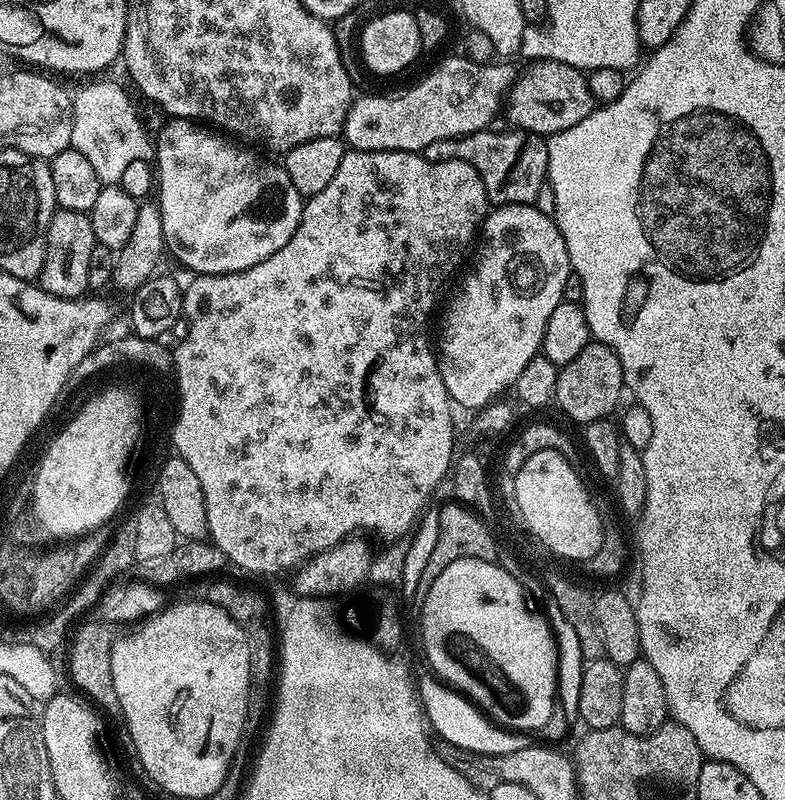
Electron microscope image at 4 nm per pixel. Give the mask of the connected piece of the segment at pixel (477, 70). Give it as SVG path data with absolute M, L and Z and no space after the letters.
M463 54L448 56L425 80L393 96L360 96L353 99L344 119L343 139L352 150L422 150L430 142L442 142L485 131L501 115L506 97L513 90L518 71L512 62L479 64Z

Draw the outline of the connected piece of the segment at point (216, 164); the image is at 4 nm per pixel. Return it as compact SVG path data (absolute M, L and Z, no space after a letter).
M172 118L167 121L169 124L160 132L160 137L155 137L155 157L154 168L158 173L158 203L160 205L160 213L162 214L162 226L164 227L165 241L170 242L170 252L176 256L180 256L180 260L184 264L188 264L188 268L192 274L203 274L206 276L221 276L222 274L230 274L231 272L241 272L250 266L254 266L258 262L262 262L266 258L270 258L270 254L274 254L274 250L282 250L282 246L286 246L286 242L290 242L290 238L294 234L294 230L300 221L300 210L302 207L302 197L298 194L298 190L294 190L294 182L290 182L290 178L284 173L283 167L279 163L267 164L264 160L259 160L252 152L247 152L239 143L227 144L223 140L223 135L217 134L215 131L209 130L207 127L201 126L195 120L186 120L183 118Z

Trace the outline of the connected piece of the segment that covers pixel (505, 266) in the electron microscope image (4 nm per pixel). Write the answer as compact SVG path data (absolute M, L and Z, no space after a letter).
M500 204L493 207L488 213L488 217L484 219L483 225L478 233L480 253L476 256L476 265L468 272L468 277L464 280L464 285L460 288L460 293L452 300L452 305L448 308L448 313L444 316L444 331L440 334L440 344L438 340L438 360L440 363L440 373L442 374L442 382L448 391L448 399L453 405L464 408L474 408L481 410L493 403L504 391L511 389L516 383L516 379L522 374L522 370L526 370L528 363L538 355L544 342L544 331L546 330L546 322L550 322L550 314L554 314L554 306L561 304L564 298L564 287L566 286L566 278L570 274L570 265L568 262L568 251L566 250L566 242L560 233L560 227L556 225L555 219L551 215L548 216L536 204Z

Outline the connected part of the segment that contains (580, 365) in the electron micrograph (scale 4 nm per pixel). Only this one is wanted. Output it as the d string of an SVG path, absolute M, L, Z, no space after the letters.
M589 342L570 362L558 371L555 407L560 407L577 426L609 419L621 407L620 395L626 392L620 356L610 346Z

